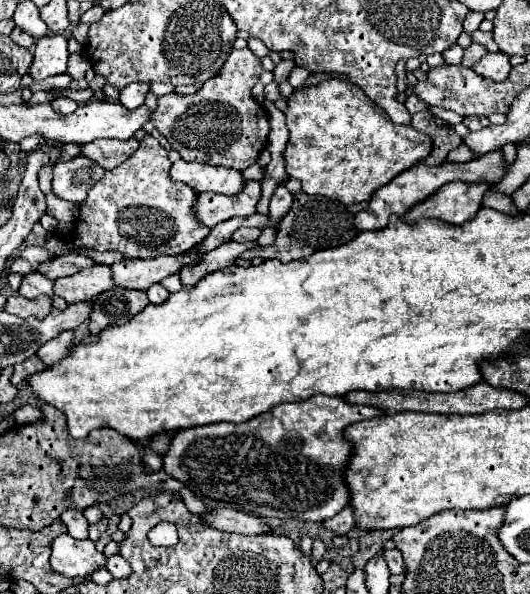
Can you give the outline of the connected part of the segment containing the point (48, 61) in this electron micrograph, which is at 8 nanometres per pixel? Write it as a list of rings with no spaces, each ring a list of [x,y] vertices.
[[[45,35],[35,43],[29,75],[35,81],[41,81],[51,75],[65,73],[65,69],[67,69],[65,59],[69,59],[65,37],[63,35]]]

